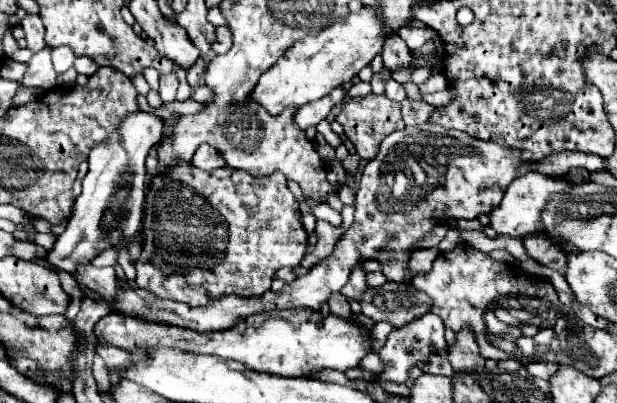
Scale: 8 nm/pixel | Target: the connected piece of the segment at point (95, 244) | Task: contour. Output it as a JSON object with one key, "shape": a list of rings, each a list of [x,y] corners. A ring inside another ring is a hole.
{"shape":[[[135,112],[127,114],[117,130],[99,146],[95,146],[89,154],[89,172],[83,178],[83,192],[75,202],[73,214],[67,222],[67,228],[53,250],[47,254],[47,262],[65,270],[69,274],[75,272],[79,264],[89,264],[95,258],[95,250],[115,248],[119,250],[119,264],[129,272],[129,280],[135,280],[135,266],[127,262],[127,250],[123,250],[123,242],[139,230],[143,220],[143,202],[145,202],[145,158],[153,146],[159,144],[165,132],[165,120],[157,114]]]}

